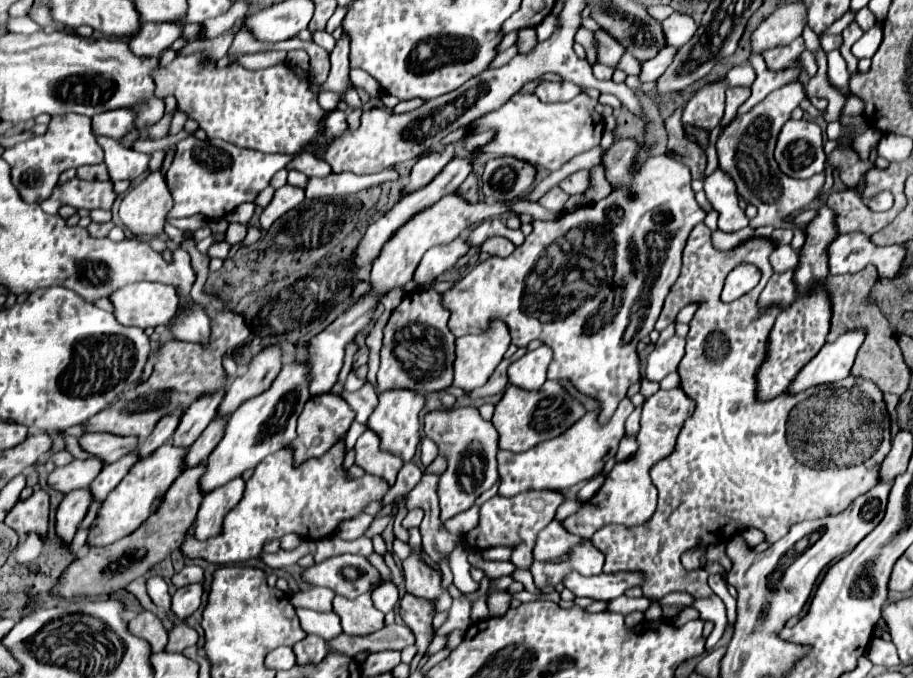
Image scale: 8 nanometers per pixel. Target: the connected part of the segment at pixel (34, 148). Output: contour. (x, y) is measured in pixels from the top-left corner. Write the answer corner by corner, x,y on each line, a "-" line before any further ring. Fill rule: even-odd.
54,115
48,131
44,135
38,135
30,141
16,143
14,147
6,149
2,159
6,159
12,167
12,183
18,189
20,197
26,203
40,203
46,197
52,195
54,185
58,183
58,177
62,171
70,167
80,167
88,163
102,163
102,147
98,145
92,129
90,129
90,117
84,115

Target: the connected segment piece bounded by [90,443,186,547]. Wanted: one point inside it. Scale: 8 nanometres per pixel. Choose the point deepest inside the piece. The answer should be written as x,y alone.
138,494

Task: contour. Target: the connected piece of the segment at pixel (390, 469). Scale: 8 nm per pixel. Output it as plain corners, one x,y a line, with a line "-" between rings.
366,431
362,433
362,437
358,437
356,441
356,463
372,475
380,475
384,477
390,485
394,485
398,471
402,469
402,459
398,459
398,455
386,455
386,451
382,451
380,443
378,443
378,435
374,435
374,431

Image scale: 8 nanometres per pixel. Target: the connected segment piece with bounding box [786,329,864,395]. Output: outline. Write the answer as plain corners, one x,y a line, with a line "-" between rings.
856,329
838,337
834,343
826,343
820,349
820,353
800,369
800,373
790,383
786,393
796,395
820,383
836,383
846,379
862,341
864,329

